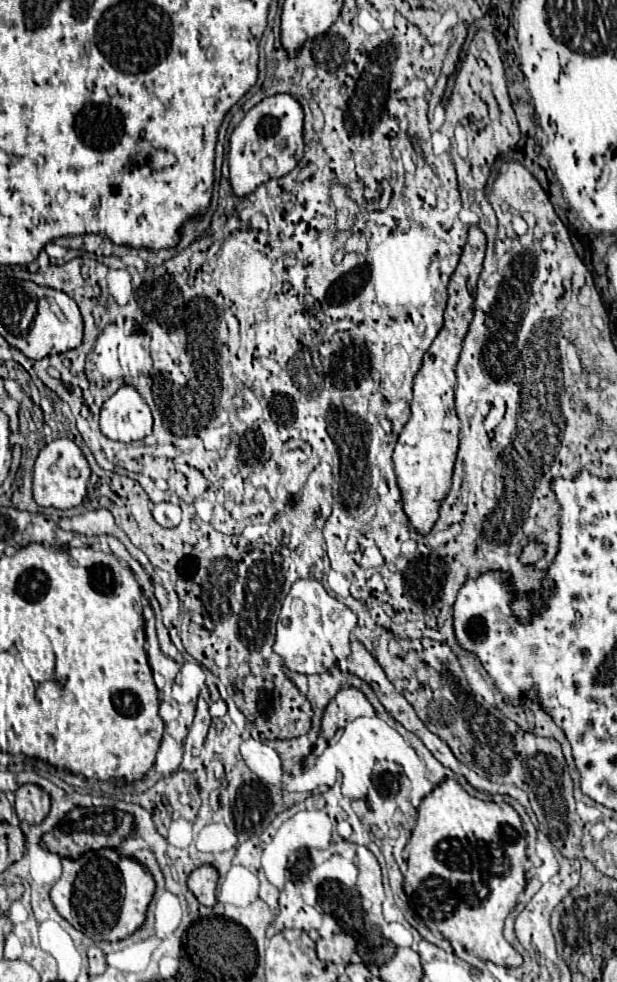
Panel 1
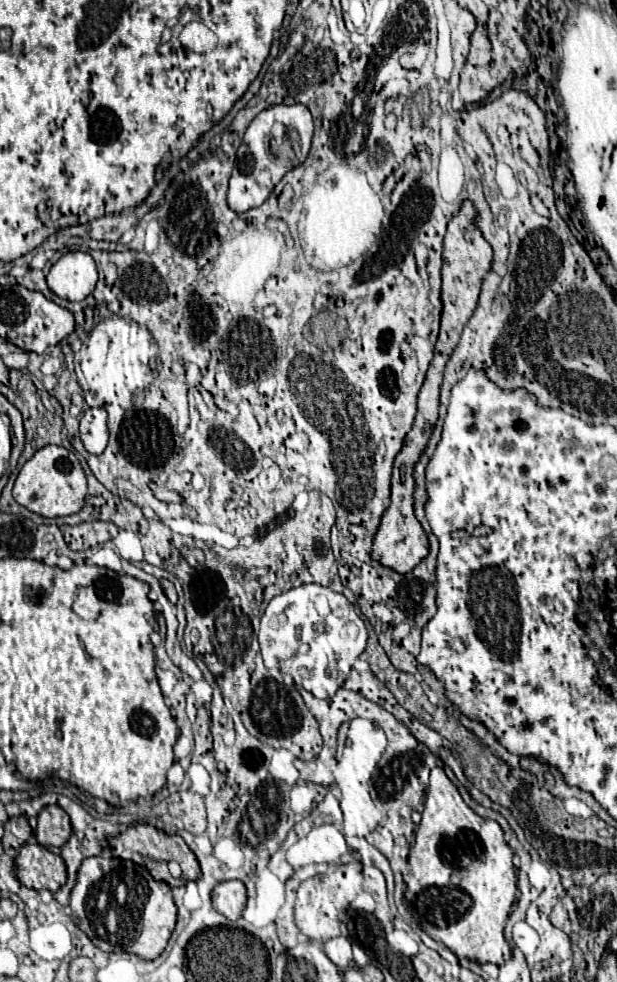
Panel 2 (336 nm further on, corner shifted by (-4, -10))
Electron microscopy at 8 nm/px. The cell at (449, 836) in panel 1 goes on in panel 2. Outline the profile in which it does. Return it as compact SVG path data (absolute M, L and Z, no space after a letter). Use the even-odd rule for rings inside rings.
M435 767L431 769L425 809L421 813L421 823L415 837L417 841L409 853L411 875L407 877L405 897L415 907L421 929L437 943L447 945L457 957L467 957L477 963L503 965L511 957L511 947L503 937L503 929L515 899L517 873L513 867L513 851L505 843L499 823L483 819L475 811L471 811L445 771L441 767Z

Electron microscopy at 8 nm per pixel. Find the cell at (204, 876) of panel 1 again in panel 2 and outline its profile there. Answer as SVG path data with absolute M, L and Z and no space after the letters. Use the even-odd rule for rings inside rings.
M223 881L213 889L213 907L227 919L239 919L247 903L247 891L241 881Z

